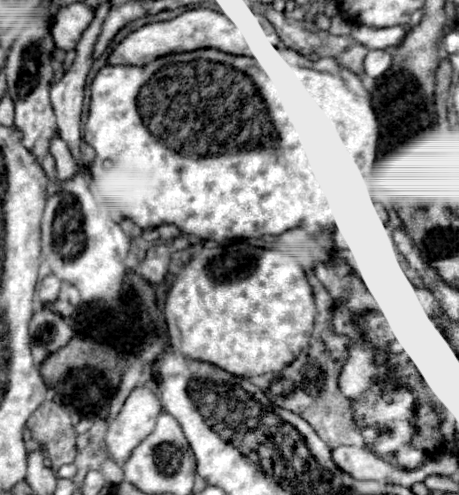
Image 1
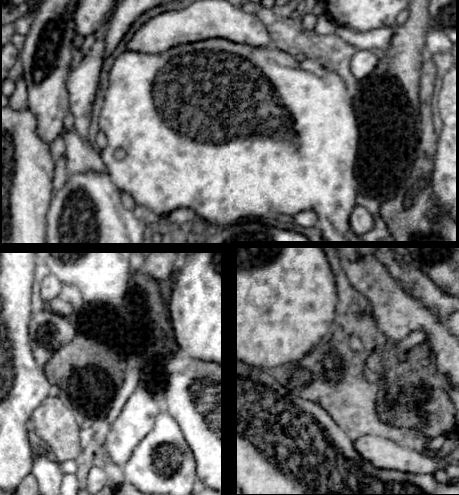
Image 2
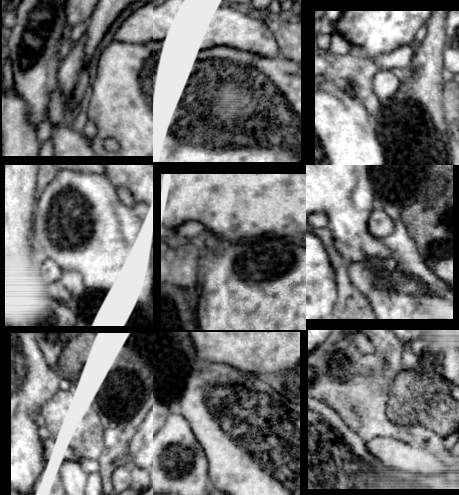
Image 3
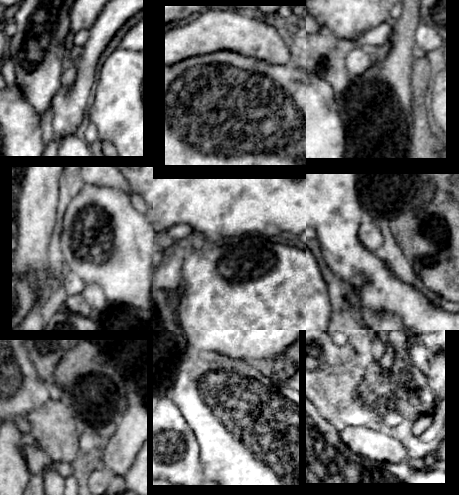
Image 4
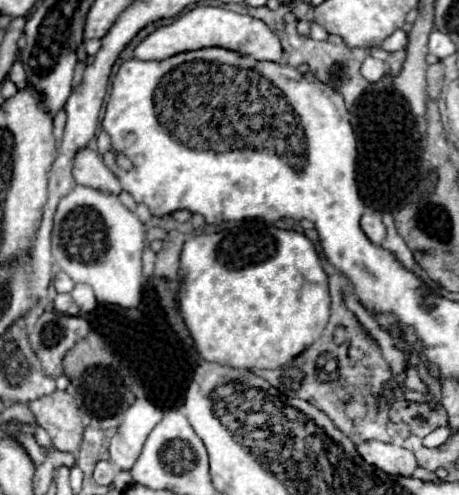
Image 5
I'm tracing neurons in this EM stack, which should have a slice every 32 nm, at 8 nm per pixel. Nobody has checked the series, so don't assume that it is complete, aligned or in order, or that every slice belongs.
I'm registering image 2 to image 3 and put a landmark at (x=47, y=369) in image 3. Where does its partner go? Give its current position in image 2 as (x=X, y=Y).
(x=37, y=375)

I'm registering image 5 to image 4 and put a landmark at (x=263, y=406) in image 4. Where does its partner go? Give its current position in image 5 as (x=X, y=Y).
(x=271, y=416)

